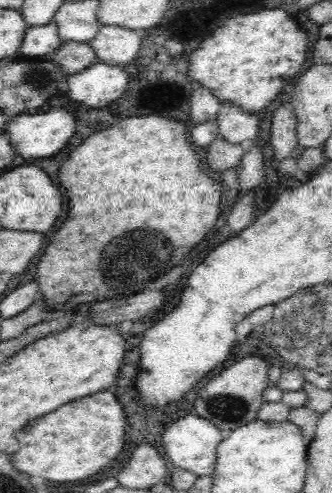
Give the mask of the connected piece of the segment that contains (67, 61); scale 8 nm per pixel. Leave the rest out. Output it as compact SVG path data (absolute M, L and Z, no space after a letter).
M66 41L51 55L66 74L75 74L98 61L98 52L89 42Z

